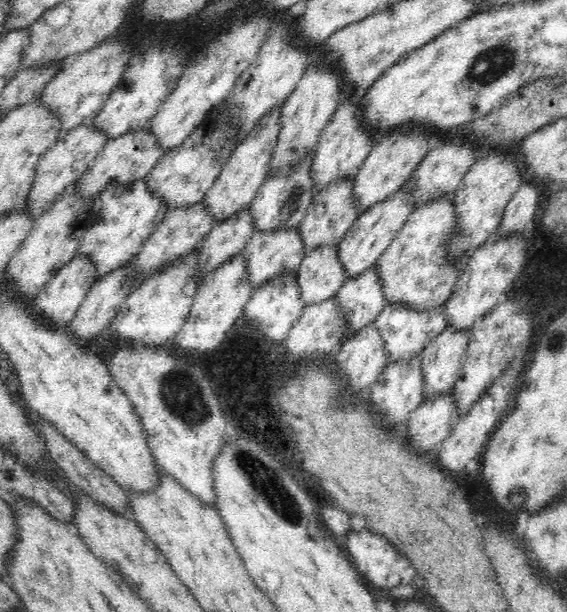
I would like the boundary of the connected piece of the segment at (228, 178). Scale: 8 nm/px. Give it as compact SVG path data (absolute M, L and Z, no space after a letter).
M278 106L272 112L268 112L256 124L256 128L252 128L252 132L249 132L248 136L245 136L244 140L241 140L233 148L228 162L223 166L212 188L206 192L203 203L212 215L214 224L222 222L222 220L226 220L230 216L234 216L242 208L249 208L252 200L255 199L258 189L268 177L272 151L276 146L281 129L280 115L281 106Z

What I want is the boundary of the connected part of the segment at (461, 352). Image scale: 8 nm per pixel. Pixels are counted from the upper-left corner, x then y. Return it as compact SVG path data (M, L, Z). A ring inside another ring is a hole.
M447 327L434 340L428 342L421 353L423 389L425 398L438 396L442 392L453 390L456 380L458 380L459 371L463 366L464 356L469 346L470 329L456 331L454 327Z

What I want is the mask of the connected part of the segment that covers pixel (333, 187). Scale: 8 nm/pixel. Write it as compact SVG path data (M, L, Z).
M349 178L334 180L328 188L316 193L308 207L306 216L299 226L299 233L304 241L305 252L322 246L339 246L350 227L356 222L360 208L353 196L353 181Z

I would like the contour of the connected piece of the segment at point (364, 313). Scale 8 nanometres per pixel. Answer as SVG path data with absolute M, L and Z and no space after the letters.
M376 266L368 268L356 278L347 278L336 294L338 306L345 314L349 333L373 324L387 306L382 293L382 282L377 276Z

